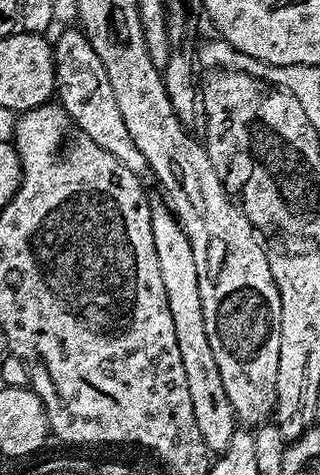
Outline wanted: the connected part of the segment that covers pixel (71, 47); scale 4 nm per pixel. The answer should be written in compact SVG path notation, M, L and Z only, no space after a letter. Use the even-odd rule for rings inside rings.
M64 29L52 43L52 58L56 61L56 90L58 100L68 118L78 128L79 134L85 135L94 145L102 145L106 153L118 157L130 173L144 177L149 174L146 157L142 157L142 149L134 145L134 137L126 130L126 121L122 121L122 113L118 109L118 101L114 97L114 89L110 85L110 77L106 77L106 65L102 65L98 53L84 36L83 30Z

